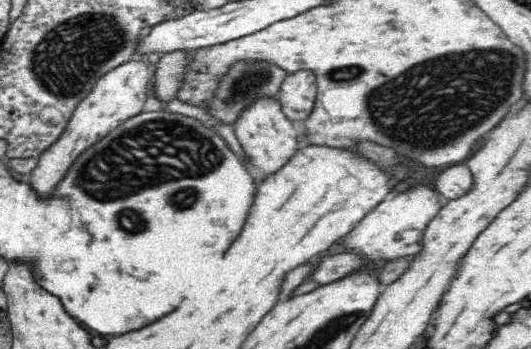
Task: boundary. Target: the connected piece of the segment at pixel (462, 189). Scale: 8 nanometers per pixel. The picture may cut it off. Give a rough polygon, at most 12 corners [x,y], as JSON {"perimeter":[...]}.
{"perimeter":[[451,166],[433,182],[449,201],[473,186],[467,166]]}

